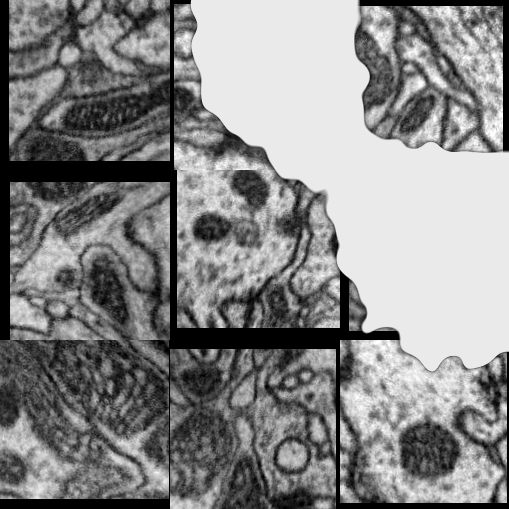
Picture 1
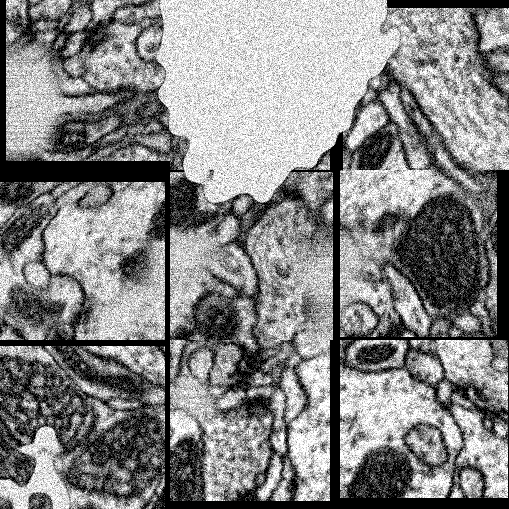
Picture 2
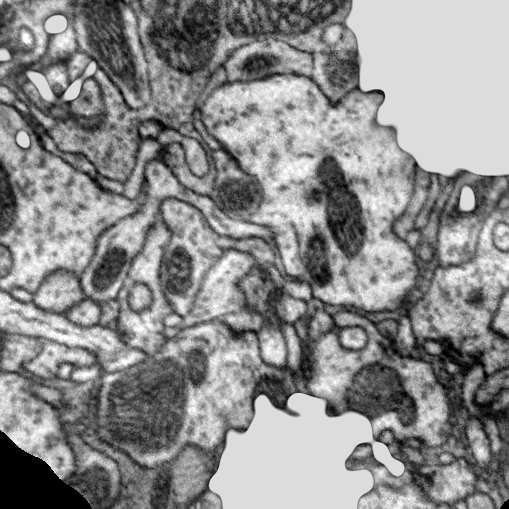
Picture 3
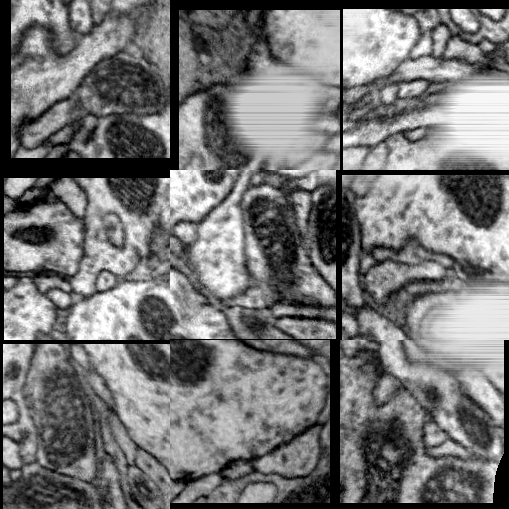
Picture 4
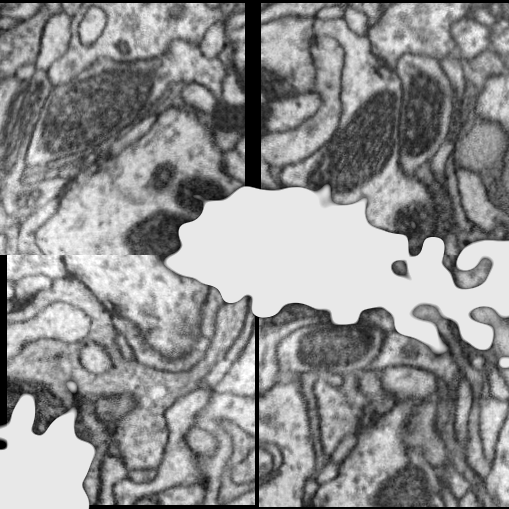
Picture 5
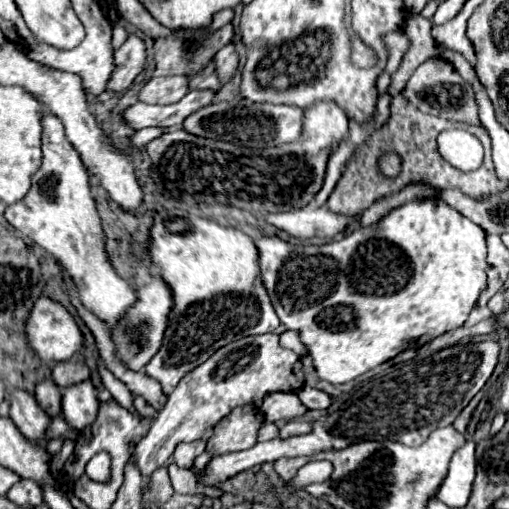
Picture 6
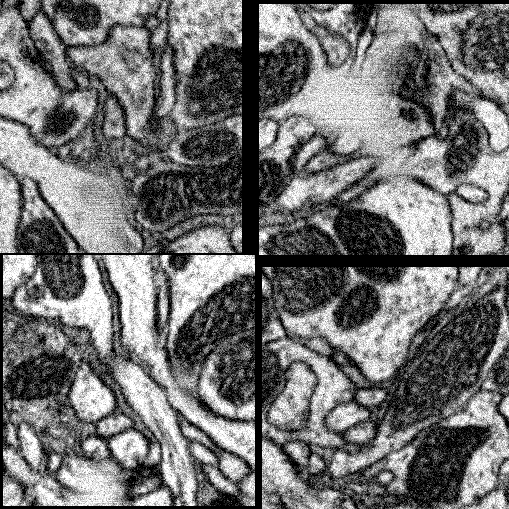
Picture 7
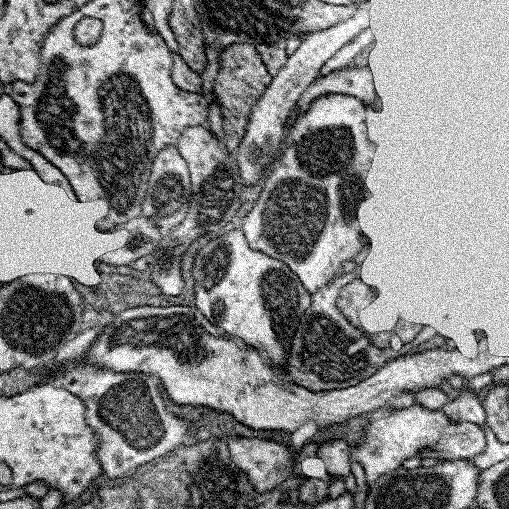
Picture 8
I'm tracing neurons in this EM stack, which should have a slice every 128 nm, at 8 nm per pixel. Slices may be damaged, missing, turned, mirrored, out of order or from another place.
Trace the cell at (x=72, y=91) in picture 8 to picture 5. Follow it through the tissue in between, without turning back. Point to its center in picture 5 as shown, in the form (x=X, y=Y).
(x=280, y=417)

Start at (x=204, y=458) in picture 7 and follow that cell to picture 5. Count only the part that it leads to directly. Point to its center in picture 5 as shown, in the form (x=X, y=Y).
(x=428, y=101)

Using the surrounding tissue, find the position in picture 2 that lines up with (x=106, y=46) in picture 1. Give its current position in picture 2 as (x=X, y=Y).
(x=69, y=67)

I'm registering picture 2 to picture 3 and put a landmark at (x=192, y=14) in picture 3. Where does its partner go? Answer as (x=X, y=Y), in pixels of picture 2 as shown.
(x=100, y=460)

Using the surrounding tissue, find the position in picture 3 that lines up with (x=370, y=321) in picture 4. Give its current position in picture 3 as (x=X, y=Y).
(x=150, y=149)

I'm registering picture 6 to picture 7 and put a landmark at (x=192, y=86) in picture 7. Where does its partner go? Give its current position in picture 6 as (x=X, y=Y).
(x=255, y=67)

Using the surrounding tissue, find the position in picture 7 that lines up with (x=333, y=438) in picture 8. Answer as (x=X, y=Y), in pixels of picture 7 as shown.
(x=162, y=422)

